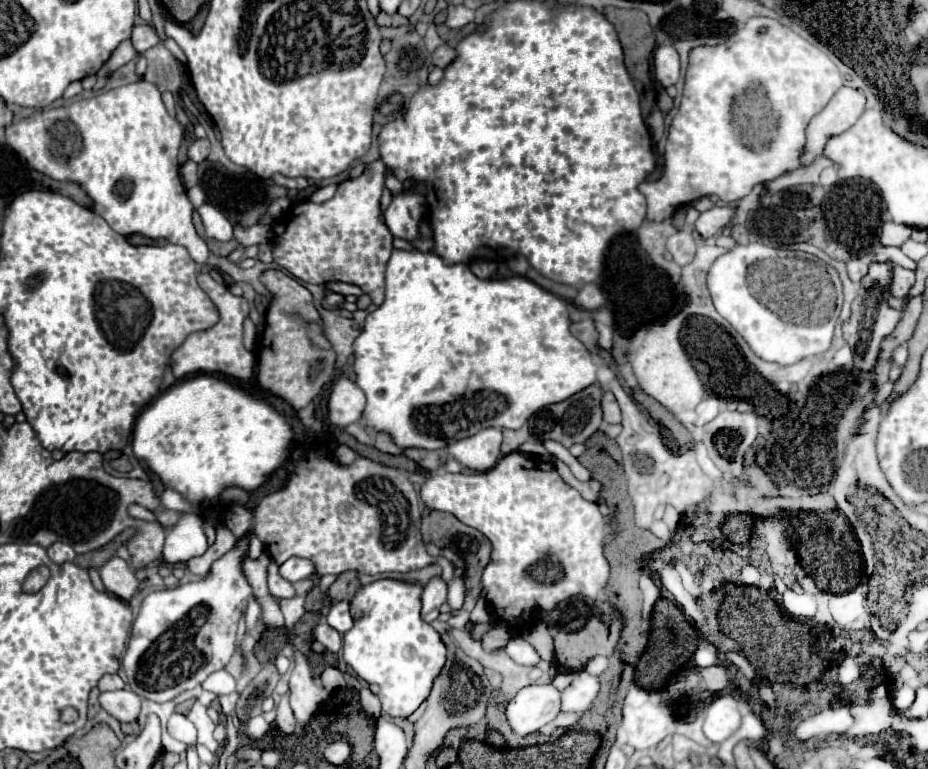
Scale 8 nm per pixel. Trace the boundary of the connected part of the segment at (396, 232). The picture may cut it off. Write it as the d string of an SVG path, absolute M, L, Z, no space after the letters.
M400 194L394 196L390 206L384 212L384 222L394 238L412 242L418 238L418 224L424 210L422 194Z

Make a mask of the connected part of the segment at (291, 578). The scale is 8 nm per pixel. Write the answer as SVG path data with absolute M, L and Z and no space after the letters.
M288 558L280 568L278 568L280 576L286 578L288 582L298 582L298 580L306 580L314 574L314 566L312 562L304 560L304 558Z

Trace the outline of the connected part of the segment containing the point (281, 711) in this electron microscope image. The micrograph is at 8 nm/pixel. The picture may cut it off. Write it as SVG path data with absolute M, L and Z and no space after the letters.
M288 694L280 700L280 704L276 706L276 732L282 734L292 734L296 728L296 720L292 716L290 704L288 704Z

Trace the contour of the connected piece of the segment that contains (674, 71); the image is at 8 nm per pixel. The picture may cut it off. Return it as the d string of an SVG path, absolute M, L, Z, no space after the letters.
M662 44L656 48L654 74L664 88L676 84L676 80L680 76L680 60L678 60L678 52L674 50L672 44Z

